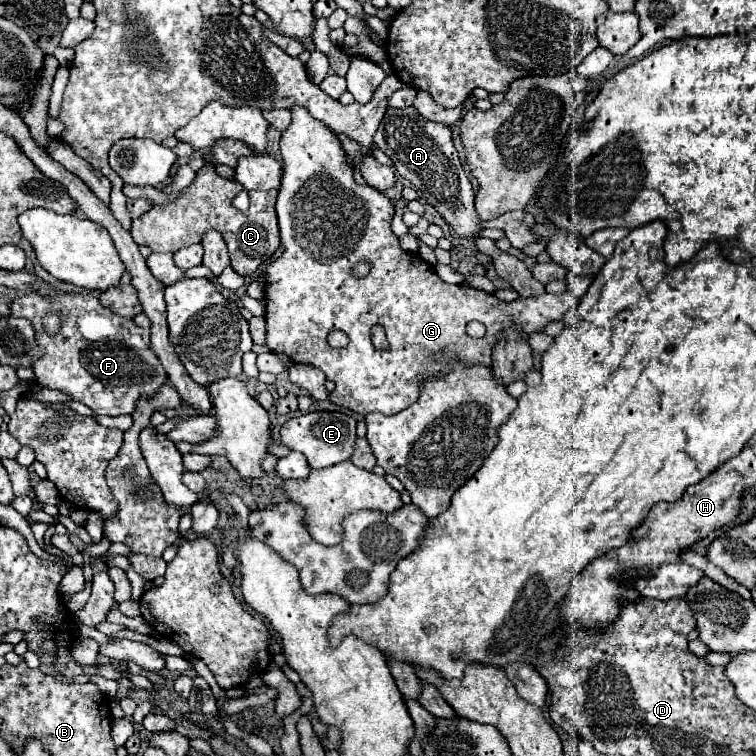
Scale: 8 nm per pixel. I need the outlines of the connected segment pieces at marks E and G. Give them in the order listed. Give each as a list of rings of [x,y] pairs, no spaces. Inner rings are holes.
[[[312,412],[298,418],[290,418],[280,428],[280,442],[306,456],[314,470],[334,466],[336,462],[350,460],[356,444],[356,420],[342,412]]]
[[[296,106],[292,110],[292,124],[290,128],[282,134],[282,140],[280,140],[280,152],[282,152],[282,158],[284,158],[284,168],[282,168],[282,184],[280,184],[280,190],[278,190],[278,202],[276,202],[276,212],[278,212],[278,224],[280,224],[280,238],[282,238],[282,244],[284,244],[284,252],[280,258],[276,258],[266,270],[266,288],[264,288],[264,302],[266,302],[266,346],[272,350],[272,352],[282,352],[282,354],[288,354],[292,358],[292,362],[296,364],[312,364],[316,368],[320,368],[328,380],[332,380],[336,386],[336,390],[330,394],[330,402],[332,404],[338,404],[338,406],[344,406],[348,410],[354,410],[362,416],[366,414],[372,414],[372,412],[380,412],[380,414],[398,414],[402,408],[408,408],[410,404],[414,404],[418,400],[418,394],[420,394],[420,384],[426,380],[426,378],[436,378],[438,374],[444,374],[446,370],[454,368],[456,364],[460,366],[490,366],[492,368],[492,348],[494,348],[494,342],[498,342],[498,334],[502,334],[502,330],[506,326],[514,326],[522,336],[530,336],[534,332],[544,332],[544,326],[554,322],[554,320],[562,320],[564,314],[574,308],[576,300],[572,298],[570,292],[564,292],[564,294],[542,294],[538,298],[518,298],[514,302],[502,302],[498,300],[494,294],[488,294],[484,290],[476,290],[468,284],[446,284],[438,278],[438,274],[434,272],[434,268],[430,264],[426,264],[424,260],[420,260],[416,254],[410,254],[406,250],[400,248],[400,242],[398,238],[394,236],[394,232],[390,230],[390,222],[394,218],[394,206],[390,202],[390,198],[370,186],[360,186],[354,182],[352,178],[352,166],[346,162],[344,158],[344,148],[338,140],[336,134],[332,134],[322,122],[314,120],[308,110]],[[358,262],[368,262],[370,264],[370,272],[362,278],[354,276],[350,270],[358,264]],[[472,320],[478,320],[486,326],[486,336],[484,338],[468,338],[466,336],[466,324],[472,322]],[[374,324],[380,324],[388,336],[388,342],[390,342],[390,350],[388,352],[378,352],[372,342],[370,342],[370,328]],[[332,330],[342,330],[348,334],[350,338],[350,344],[346,348],[332,348],[328,346],[326,342],[326,336],[332,332]]]

